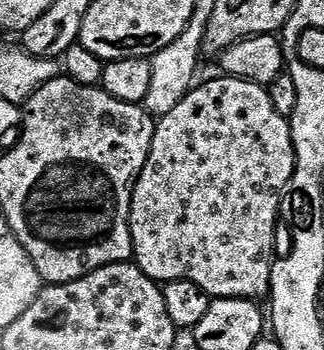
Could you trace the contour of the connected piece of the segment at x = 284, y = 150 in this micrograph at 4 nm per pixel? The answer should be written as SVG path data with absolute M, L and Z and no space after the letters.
M216 75L213 81L208 81L205 85L197 84L169 114L156 121L156 130L150 147L150 155L146 159L146 167L140 172L140 178L136 180L136 185L132 188L130 231L132 232L135 265L149 279L157 283L169 281L198 283L198 287L202 287L202 291L206 291L213 299L221 297L267 298L272 287L274 258L277 256L276 220L280 217L280 196L283 193L285 196L295 173L296 152L292 142L292 127L289 118L278 115L278 111L274 111L274 103L270 103L270 95L265 86L255 85L252 81L243 81L227 75Z

